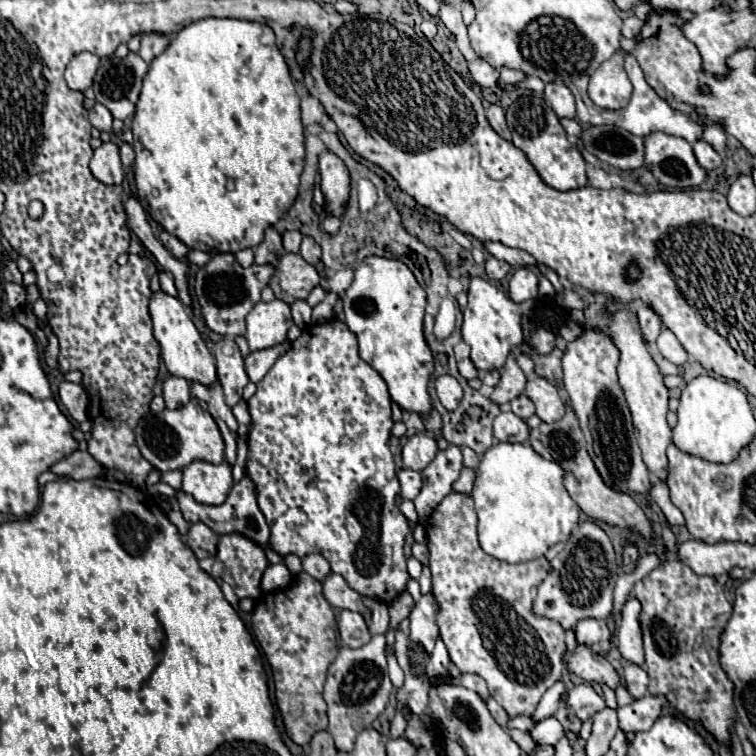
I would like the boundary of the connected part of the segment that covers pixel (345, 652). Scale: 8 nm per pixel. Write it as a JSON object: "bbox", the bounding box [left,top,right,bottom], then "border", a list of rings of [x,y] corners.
{"bbox":[323,635,393,751],"border":[[[375,635],[367,645],[357,649],[351,647],[339,649],[335,663],[329,667],[323,691],[329,715],[329,733],[335,739],[337,751],[353,749],[355,737],[365,727],[369,727],[379,717],[379,713],[385,711],[391,689],[393,685],[387,675],[387,659],[385,659],[385,635]]]}

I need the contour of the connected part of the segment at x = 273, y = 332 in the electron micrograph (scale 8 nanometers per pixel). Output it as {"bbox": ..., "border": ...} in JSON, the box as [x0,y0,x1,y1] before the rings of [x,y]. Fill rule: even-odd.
{"bbox":[245,301,291,351],"border":[[[259,301],[247,315],[245,339],[249,343],[249,349],[259,351],[283,343],[291,325],[291,309],[285,301]]]}

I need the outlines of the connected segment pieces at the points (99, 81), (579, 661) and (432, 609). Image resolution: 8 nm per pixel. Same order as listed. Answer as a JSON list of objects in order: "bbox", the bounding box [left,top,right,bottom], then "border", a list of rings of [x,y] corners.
[{"bbox":[93,51,147,119],"border":[[[133,51],[127,57],[101,59],[93,79],[95,99],[105,105],[115,119],[127,119],[135,111],[141,81],[147,73],[147,63]]]},{"bbox":[565,645,621,691],"border":[[[579,645],[575,649],[575,653],[567,651],[565,663],[567,663],[567,669],[571,673],[579,675],[583,681],[609,685],[613,691],[621,685],[621,677],[615,671],[615,667],[605,657],[599,657],[597,653],[591,653],[591,649],[587,649],[587,647]]]},{"bbox":[409,593,439,655],"border":[[[433,593],[421,595],[421,599],[415,603],[415,607],[409,613],[409,643],[415,643],[423,647],[425,655],[431,655],[435,639],[439,637],[437,631],[437,601]]]}]

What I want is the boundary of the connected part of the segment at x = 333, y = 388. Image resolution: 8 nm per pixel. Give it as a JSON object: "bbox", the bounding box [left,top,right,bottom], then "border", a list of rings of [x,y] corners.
{"bbox":[245,319,411,605],"border":[[[331,319],[327,323],[317,323],[317,325],[309,325],[307,329],[303,329],[301,337],[293,341],[291,349],[285,355],[281,355],[273,363],[273,367],[267,371],[267,375],[257,383],[257,393],[247,403],[249,403],[249,413],[253,417],[253,425],[249,429],[249,453],[247,453],[245,473],[253,479],[257,487],[257,503],[271,529],[269,547],[277,551],[281,557],[289,553],[295,553],[299,557],[305,557],[307,553],[321,553],[329,561],[331,571],[343,575],[343,579],[349,583],[351,589],[355,589],[363,597],[379,599],[381,603],[389,605],[397,595],[401,595],[407,589],[409,573],[405,565],[403,545],[411,529],[409,529],[405,515],[399,511],[401,489],[399,489],[399,481],[395,473],[395,461],[389,451],[389,437],[391,437],[391,427],[393,427],[391,397],[389,397],[387,385],[381,379],[381,375],[359,357],[357,341],[355,337],[351,337],[351,331],[347,329],[347,325],[341,319]]]}

